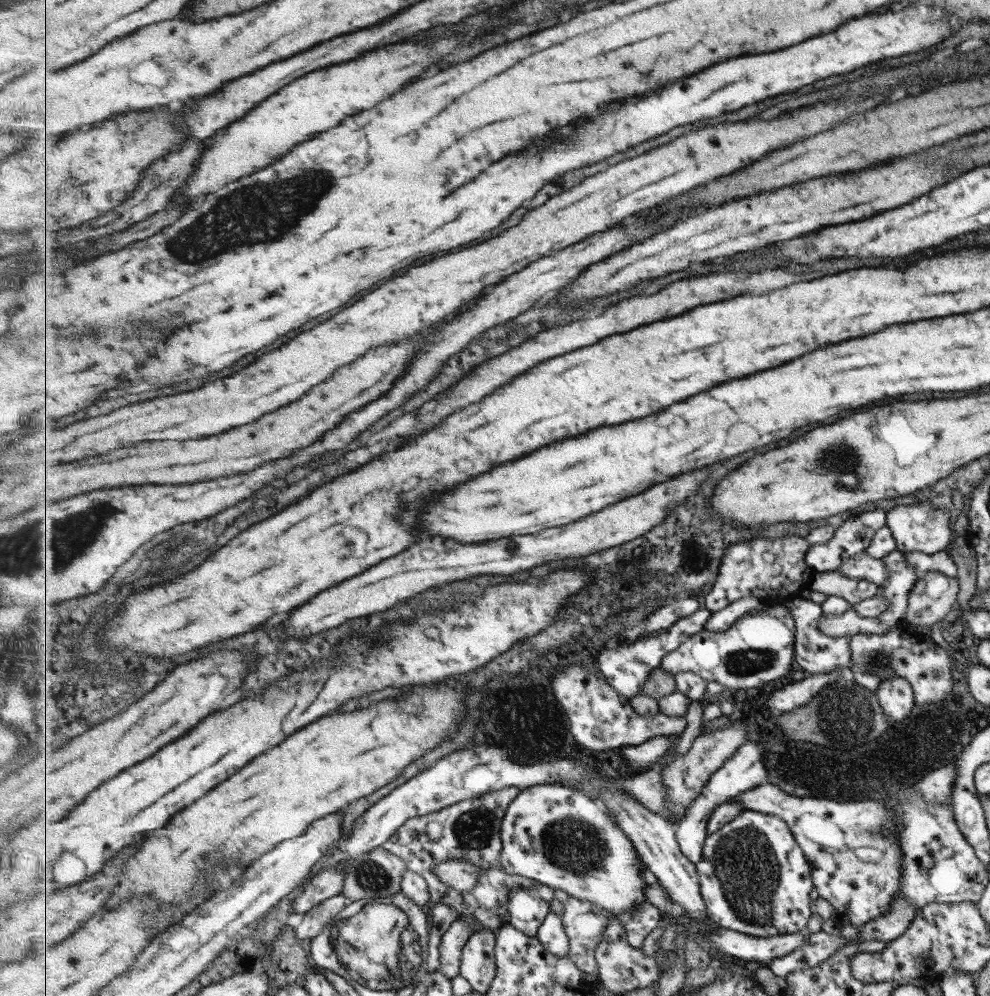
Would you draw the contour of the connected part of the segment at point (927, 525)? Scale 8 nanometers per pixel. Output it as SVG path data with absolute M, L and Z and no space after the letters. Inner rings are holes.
M917 502L907 506L895 506L886 512L886 526L889 528L895 548L901 554L919 552L922 554L936 554L942 552L951 544L954 536L952 531L953 507L935 509L927 503Z

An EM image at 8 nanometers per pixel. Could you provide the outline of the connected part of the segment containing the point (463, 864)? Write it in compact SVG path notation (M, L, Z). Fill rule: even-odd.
M455 858L439 864L435 868L435 873L441 877L443 883L463 893L463 891L473 891L477 879L481 876L481 868L475 862L469 862L469 858Z

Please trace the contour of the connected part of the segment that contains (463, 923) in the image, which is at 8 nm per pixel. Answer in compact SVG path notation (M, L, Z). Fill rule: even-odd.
M463 915L461 919L457 919L450 929L443 934L440 945L440 954L442 960L442 968L440 969L450 980L460 975L462 966L462 954L467 940L473 936L477 930L475 925L469 920L478 922L475 915Z

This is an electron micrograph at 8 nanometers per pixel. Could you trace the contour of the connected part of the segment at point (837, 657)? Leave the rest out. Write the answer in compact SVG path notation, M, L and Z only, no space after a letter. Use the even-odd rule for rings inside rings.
M797 599L787 603L791 614L797 620L796 628L796 652L795 660L797 667L805 674L823 674L837 667L848 666L851 656L851 638L843 636L840 638L830 638L824 636L817 630L817 617L822 613L822 607L819 603L811 602L809 599Z

